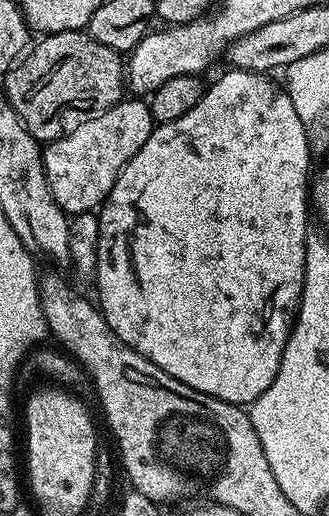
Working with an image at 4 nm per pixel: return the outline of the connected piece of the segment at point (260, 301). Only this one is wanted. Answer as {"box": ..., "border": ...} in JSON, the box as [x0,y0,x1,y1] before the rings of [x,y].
{"box":[94,68,310,407],"border":[[[229,68],[227,72],[222,74],[212,86],[209,84],[194,107],[190,107],[180,118],[164,124],[157,124],[153,128],[150,139],[146,139],[146,143],[142,143],[138,155],[134,155],[134,159],[130,159],[130,163],[126,163],[126,167],[122,167],[122,171],[110,191],[110,195],[104,200],[104,204],[98,210],[100,238],[98,239],[98,247],[96,248],[97,259],[94,282],[96,281],[96,293],[100,296],[100,301],[98,300],[100,313],[106,319],[106,323],[110,323],[114,335],[118,335],[118,339],[122,343],[126,343],[134,351],[138,351],[138,355],[150,359],[150,363],[154,363],[154,367],[162,367],[162,371],[166,371],[166,375],[178,379],[178,383],[186,383],[186,387],[194,387],[194,391],[202,391],[214,399],[222,399],[231,405],[248,407],[251,406],[253,401],[258,399],[258,395],[262,395],[262,391],[266,391],[266,387],[270,387],[270,383],[274,383],[274,375],[278,375],[279,364],[282,363],[283,349],[286,347],[287,339],[291,335],[292,326],[300,307],[300,296],[304,290],[306,239],[310,232],[310,226],[308,226],[308,213],[310,217],[310,173],[308,177],[308,157],[310,158],[310,150],[308,148],[308,136],[302,127],[302,119],[298,119],[298,111],[294,111],[294,103],[290,103],[290,95],[283,87],[277,84],[277,82],[275,85],[271,81],[273,79],[271,76],[262,73],[251,73],[250,71],[242,71],[241,69],[234,68]]]}

